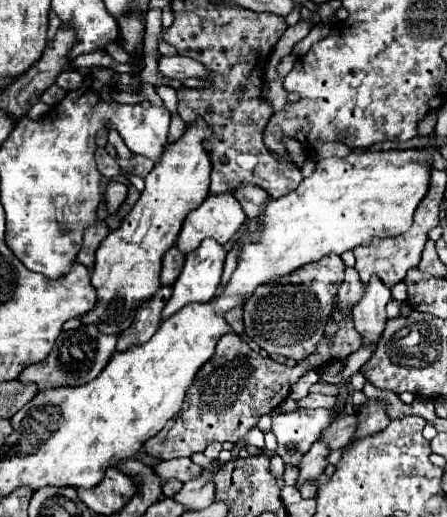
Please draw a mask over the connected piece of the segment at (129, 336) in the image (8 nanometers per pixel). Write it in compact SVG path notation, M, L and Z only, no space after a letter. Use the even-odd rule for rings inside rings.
M161 286L151 300L143 302L135 314L131 328L119 336L117 350L123 352L123 350L129 350L131 346L139 346L139 344L147 342L159 328L161 310L169 298L171 298L171 286Z

